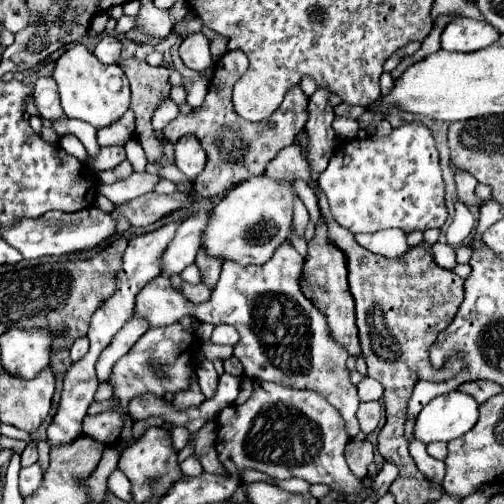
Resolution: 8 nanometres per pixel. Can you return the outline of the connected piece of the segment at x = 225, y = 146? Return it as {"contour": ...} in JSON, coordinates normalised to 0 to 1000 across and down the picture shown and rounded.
{"contour":[[[474,99],[450,103],[427,131],[427,151],[415,167],[415,187],[411,187],[407,202],[371,230],[355,226],[347,238],[339,238],[323,254],[323,278],[339,282],[339,286],[351,286],[355,274],[363,274],[363,270],[387,270],[399,282],[399,290],[411,306],[411,325],[407,325],[399,353],[391,353],[383,361],[383,373],[403,393],[438,389],[446,377],[458,377],[462,369],[478,365],[482,357],[518,349],[526,341],[530,321],[542,317],[554,298],[562,298],[565,290],[577,290],[585,282],[589,266],[605,254],[609,194],[593,171],[577,175],[565,187],[565,198],[558,202],[554,218],[546,218],[534,238],[482,242],[474,234],[474,226],[466,222],[466,214],[458,206],[458,179],[462,179],[462,167],[486,147],[490,135],[494,135],[494,119],[482,103],[474,103]]]}

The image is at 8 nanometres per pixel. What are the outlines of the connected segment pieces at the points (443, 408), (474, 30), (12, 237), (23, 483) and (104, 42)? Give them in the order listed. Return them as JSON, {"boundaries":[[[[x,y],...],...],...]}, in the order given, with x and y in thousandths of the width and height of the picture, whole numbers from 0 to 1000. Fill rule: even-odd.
{"boundaries":[[[[887,778],[859,790],[827,825],[823,865],[851,877],[895,877],[927,861],[946,837],[946,794],[923,778]]],[[[911,32],[883,56],[875,91],[891,103],[942,103],[978,87],[990,71],[994,67],[974,48]]],[[[157,417],[157,421],[93,421],[89,429],[73,437],[38,437],[22,452],[2,452],[2,468],[34,492],[50,516],[73,516],[85,508],[125,508],[141,500],[169,500],[196,484],[204,484],[212,472],[232,464],[228,437],[200,417]]],[[[65,921],[58,929],[42,929],[42,937],[38,937],[38,976],[42,976],[42,984],[46,988],[62,984],[77,968],[81,948],[85,948],[85,940],[81,940],[77,921]]],[[[200,75],[200,83],[188,91],[185,107],[204,123],[204,127],[232,127],[236,107],[240,107],[240,83],[228,75]]]]}

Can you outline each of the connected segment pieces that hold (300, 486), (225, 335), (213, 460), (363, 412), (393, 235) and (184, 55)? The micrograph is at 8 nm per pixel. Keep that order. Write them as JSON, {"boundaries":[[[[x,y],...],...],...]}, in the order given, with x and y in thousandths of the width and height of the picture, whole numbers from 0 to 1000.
{"boundaries":[[[[577,948],[577,952],[546,952],[546,964],[569,972],[569,976],[613,976],[613,960],[597,948]]],[[[427,647],[419,675],[423,675],[427,683],[454,683],[454,687],[462,687],[462,683],[470,683],[474,663],[470,663],[470,655],[458,651],[458,647]]],[[[411,837],[391,861],[387,861],[387,905],[399,913],[407,937],[442,937],[442,921],[435,921],[431,897],[427,897],[427,841]]],[[[716,798],[712,813],[708,813],[708,833],[716,845],[716,857],[736,861],[756,829],[756,806],[752,798]]],[[[772,452],[744,464],[708,464],[704,480],[716,484],[720,492],[732,492],[732,500],[744,500],[768,512],[792,512],[812,496],[808,468],[792,452]]],[[[399,63],[379,67],[363,79],[363,87],[355,91],[355,111],[371,135],[391,143],[403,143],[423,127],[419,103],[415,103],[415,79]]]]}

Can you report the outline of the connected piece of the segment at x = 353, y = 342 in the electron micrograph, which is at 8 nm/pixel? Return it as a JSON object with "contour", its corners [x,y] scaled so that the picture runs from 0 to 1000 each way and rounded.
{"contour":[[[633,437],[625,452],[621,476],[609,480],[609,512],[601,524],[601,548],[593,552],[593,567],[601,571],[601,583],[649,627],[649,647],[657,651],[657,671],[669,683],[681,683],[688,690],[692,706],[712,706],[712,671],[708,671],[708,643],[704,643],[704,599],[696,595],[692,563],[688,563],[688,512],[673,492],[665,492],[649,476],[649,444],[645,437]]]}

